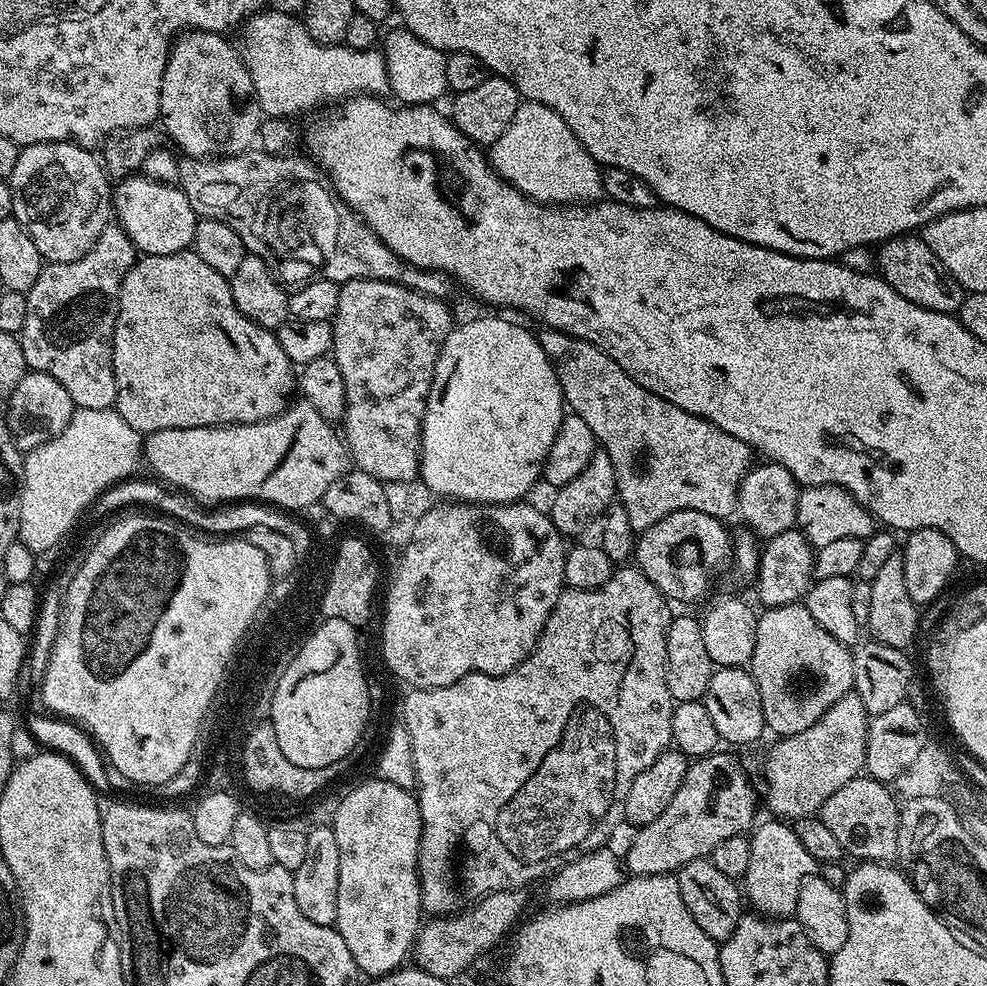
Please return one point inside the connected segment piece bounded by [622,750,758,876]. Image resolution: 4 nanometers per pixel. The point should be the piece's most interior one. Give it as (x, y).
(716, 801)

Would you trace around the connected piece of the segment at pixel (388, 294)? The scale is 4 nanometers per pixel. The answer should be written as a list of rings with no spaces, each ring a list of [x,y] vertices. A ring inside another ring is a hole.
[[[351,280],[340,285],[336,315],[330,321],[330,355],[338,362],[338,370],[342,370],[342,382],[346,382],[342,439],[348,446],[351,463],[384,484],[411,485],[412,479],[415,481],[420,475],[420,439],[434,366],[454,327],[448,306],[445,301],[423,296],[389,280]]]

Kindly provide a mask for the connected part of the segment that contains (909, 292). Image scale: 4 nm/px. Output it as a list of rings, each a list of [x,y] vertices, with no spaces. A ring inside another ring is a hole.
[[[919,235],[896,236],[893,240],[879,245],[878,272],[886,283],[894,286],[898,294],[902,294],[902,298],[926,310],[956,314],[964,305],[964,288],[950,274],[950,270],[946,270],[946,266],[942,266],[938,258],[934,258],[930,246],[926,246],[926,242]]]

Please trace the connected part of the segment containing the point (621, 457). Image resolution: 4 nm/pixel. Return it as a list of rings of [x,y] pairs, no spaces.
[[[546,327],[539,329],[538,339],[542,350],[546,350],[546,358],[550,358],[554,366],[564,403],[571,415],[586,421],[586,426],[594,430],[599,447],[610,458],[616,475],[616,495],[637,534],[654,526],[654,522],[662,522],[666,514],[678,510],[702,510],[702,514],[721,518],[728,518],[731,512],[733,515],[737,511],[740,484],[754,464],[754,453],[749,444],[734,438],[734,434],[726,434],[726,430],[710,421],[674,406],[674,402],[658,398],[658,394],[646,390],[646,386],[638,386],[638,382],[634,382],[634,378],[630,378],[614,358],[590,342]]]

